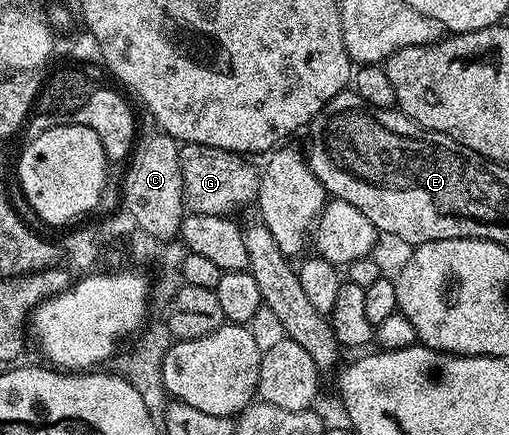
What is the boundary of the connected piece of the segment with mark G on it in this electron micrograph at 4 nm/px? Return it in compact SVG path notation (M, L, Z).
M196 142L181 145L178 150L180 175L184 185L185 203L198 214L224 214L240 210L255 203L260 187L261 171L251 166L247 157L231 154L213 146L200 146Z

